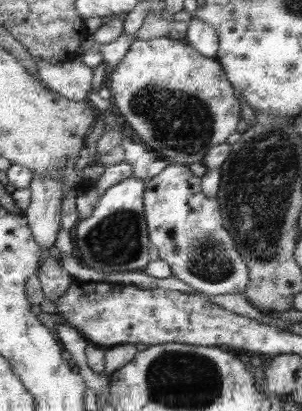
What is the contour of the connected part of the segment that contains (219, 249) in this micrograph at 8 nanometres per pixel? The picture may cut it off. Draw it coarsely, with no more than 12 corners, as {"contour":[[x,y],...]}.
{"contour":[[188,165],[146,180],[149,239],[198,293],[243,293],[249,267]]}

